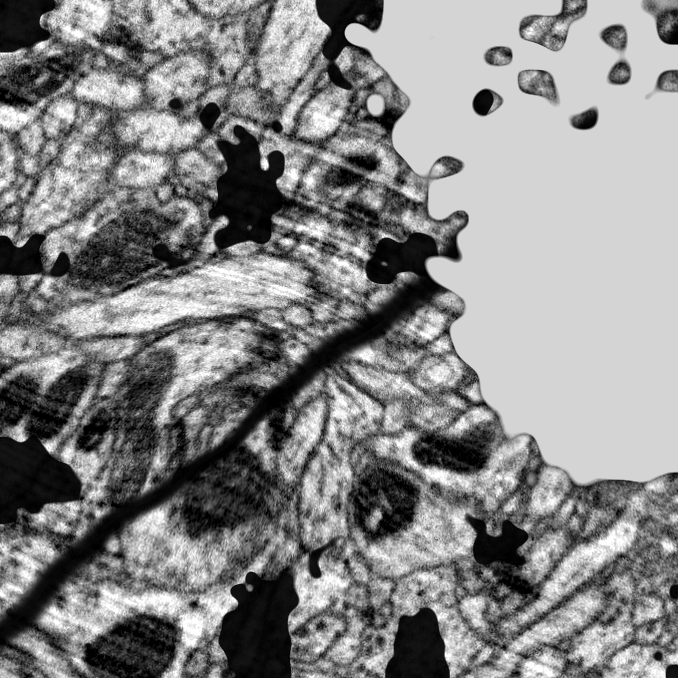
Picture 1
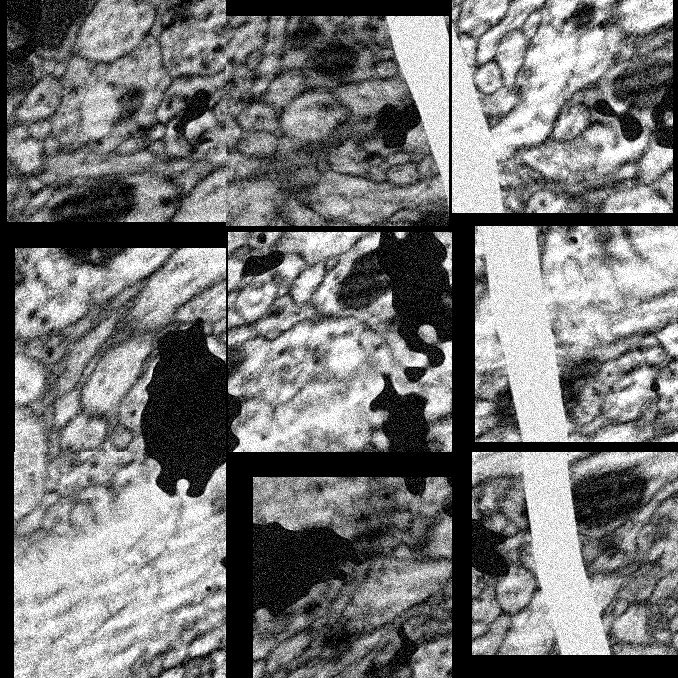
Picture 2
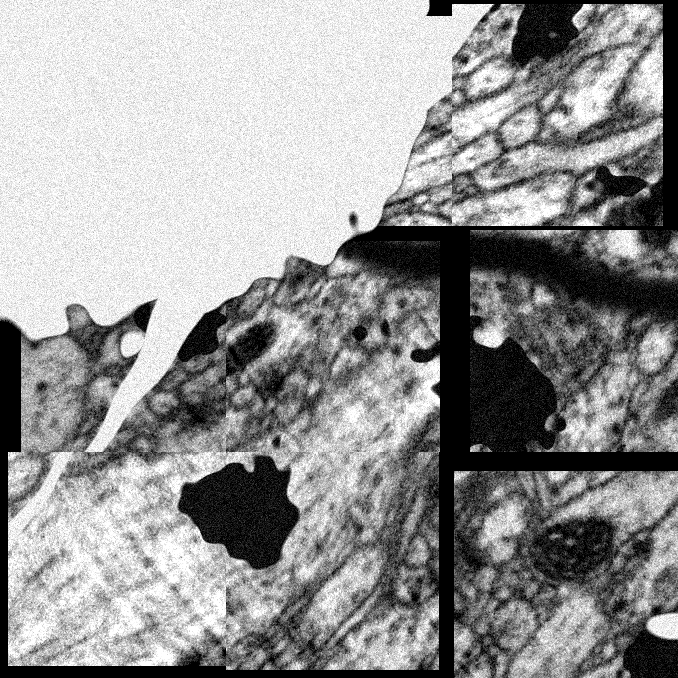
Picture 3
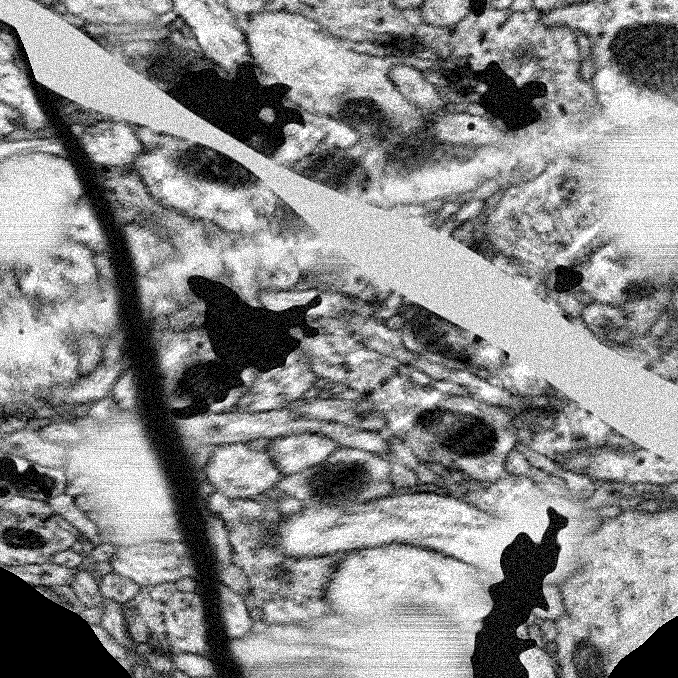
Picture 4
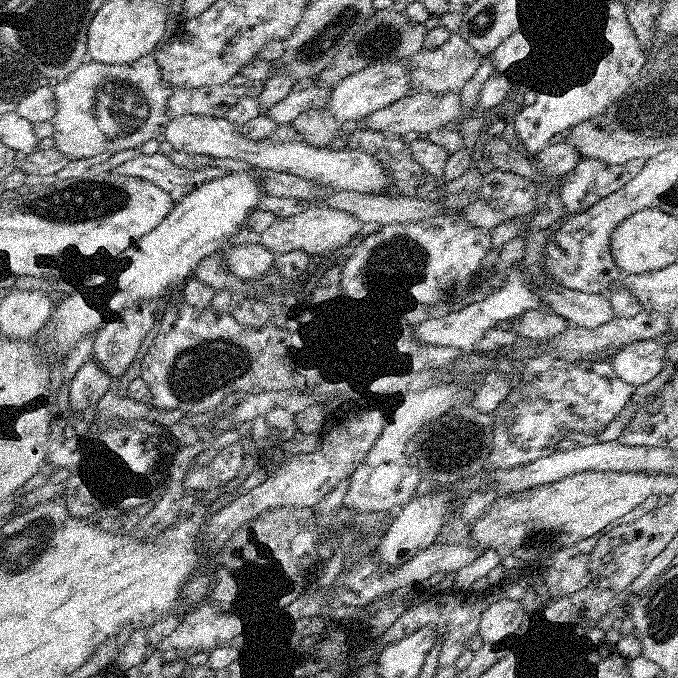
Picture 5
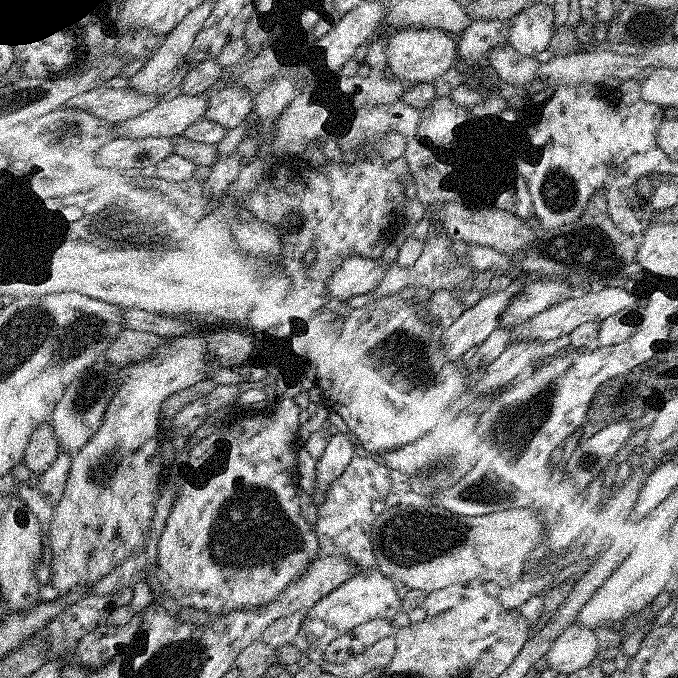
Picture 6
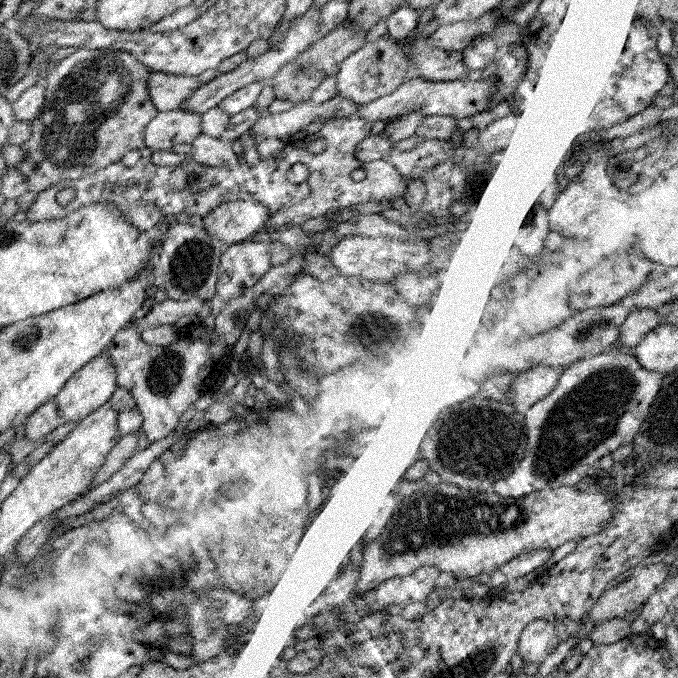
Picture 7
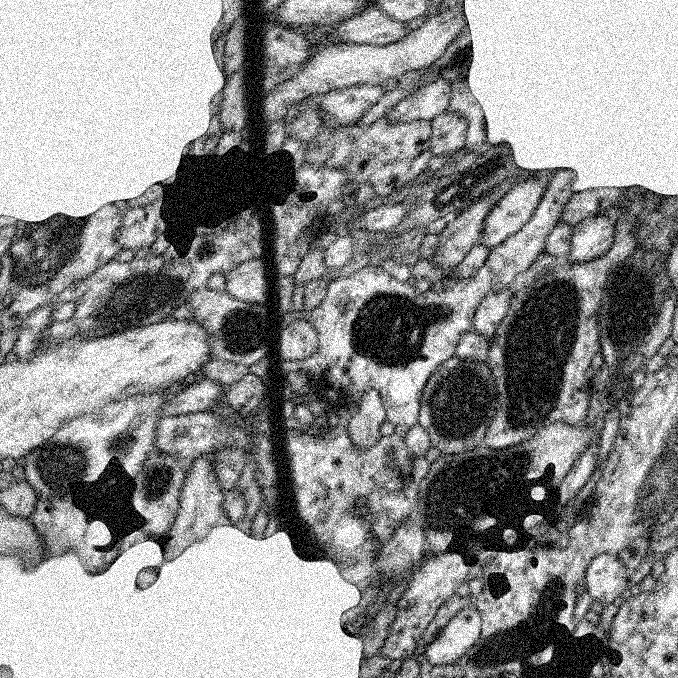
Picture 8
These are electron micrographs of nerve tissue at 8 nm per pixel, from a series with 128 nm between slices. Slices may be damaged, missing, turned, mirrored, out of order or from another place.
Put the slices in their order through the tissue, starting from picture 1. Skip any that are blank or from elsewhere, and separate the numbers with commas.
1, 6, 8, 7, 4, 5, 2, 3

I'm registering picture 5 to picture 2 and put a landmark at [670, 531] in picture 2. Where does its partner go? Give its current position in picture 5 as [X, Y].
[614, 558]

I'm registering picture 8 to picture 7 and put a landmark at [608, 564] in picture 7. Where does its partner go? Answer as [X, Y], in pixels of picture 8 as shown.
[644, 467]

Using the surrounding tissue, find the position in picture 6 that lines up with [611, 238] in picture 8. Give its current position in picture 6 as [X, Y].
[633, 337]

